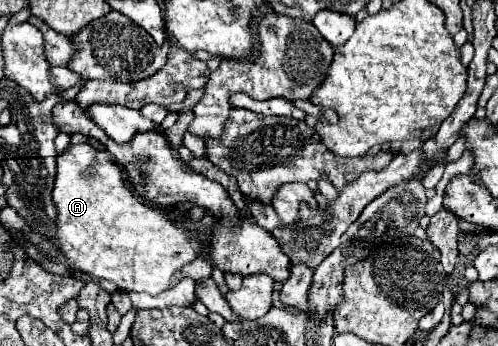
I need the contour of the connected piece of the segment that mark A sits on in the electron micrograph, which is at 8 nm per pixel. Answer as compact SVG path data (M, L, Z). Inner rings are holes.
M71 145L65 153L55 157L57 173L51 191L51 199L57 209L57 233L55 247L59 249L59 257L49 257L53 261L61 261L63 257L71 263L73 269L79 269L87 275L113 281L119 289L125 291L145 291L149 295L159 295L171 287L171 277L183 265L189 265L193 259L201 257L201 243L195 233L179 227L171 217L169 209L149 207L145 205L133 189L125 183L121 169L113 163L107 151L93 151L89 159L81 156L81 145Z

